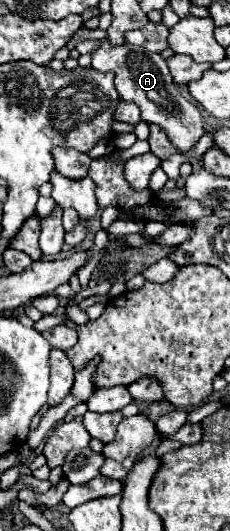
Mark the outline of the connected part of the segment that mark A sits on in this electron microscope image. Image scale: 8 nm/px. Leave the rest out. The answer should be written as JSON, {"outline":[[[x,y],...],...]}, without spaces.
{"outline":[[[108,38],[100,40],[100,46],[90,52],[92,56],[92,68],[100,72],[114,72],[116,74],[116,90],[122,100],[136,102],[142,110],[142,120],[150,124],[158,124],[166,130],[168,138],[174,146],[178,146],[180,152],[190,150],[198,138],[204,134],[204,122],[200,116],[200,110],[190,104],[178,90],[178,86],[172,82],[172,76],[168,72],[166,60],[160,54],[142,50],[142,46],[112,46]]]}

